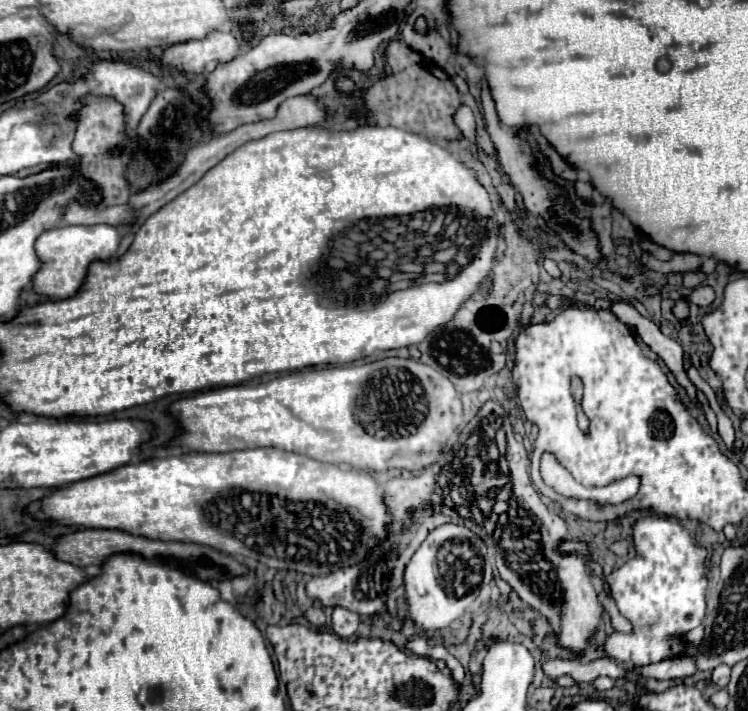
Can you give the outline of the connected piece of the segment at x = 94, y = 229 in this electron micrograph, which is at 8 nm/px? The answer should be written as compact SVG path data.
M66 225L42 233L36 241L36 253L42 259L42 269L34 277L34 291L52 299L74 297L88 277L88 267L94 261L110 261L120 245L122 235L110 225Z

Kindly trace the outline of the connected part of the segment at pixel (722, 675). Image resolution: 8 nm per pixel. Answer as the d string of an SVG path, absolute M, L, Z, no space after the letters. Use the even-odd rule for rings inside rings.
M718 665L712 671L712 683L718 685L718 687L726 687L728 681L730 681L730 667L728 665Z

